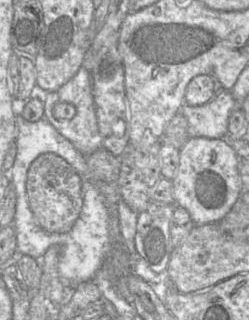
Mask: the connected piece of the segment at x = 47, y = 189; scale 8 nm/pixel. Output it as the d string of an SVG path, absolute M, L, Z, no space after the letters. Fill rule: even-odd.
M44 153L29 167L26 194L30 209L42 229L49 233L66 233L72 229L81 211L82 179L62 157Z

